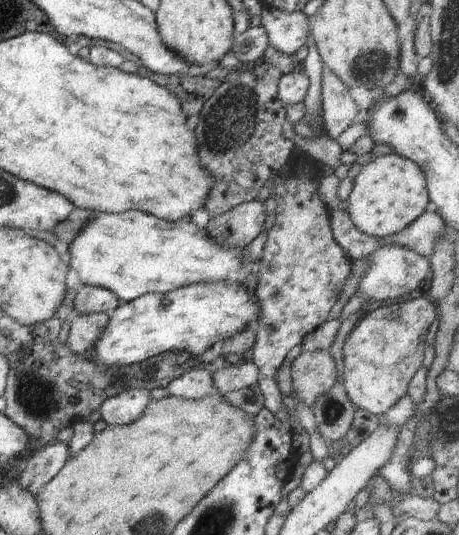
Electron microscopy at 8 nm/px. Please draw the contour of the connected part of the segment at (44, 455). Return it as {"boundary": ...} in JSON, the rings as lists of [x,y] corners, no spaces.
{"boundary":[[[59,441],[37,448],[25,459],[25,470],[19,474],[19,486],[36,497],[44,486],[65,466],[69,460],[68,444]]]}

